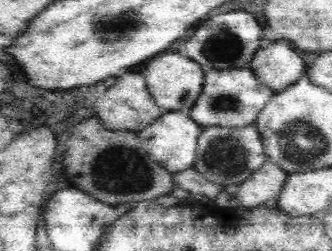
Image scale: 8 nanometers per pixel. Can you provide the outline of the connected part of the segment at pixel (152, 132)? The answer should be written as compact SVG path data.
M186 110L164 112L154 123L150 123L138 132L144 149L150 154L153 161L156 161L163 169L172 174L193 168L196 153L197 141L201 132L199 126Z

